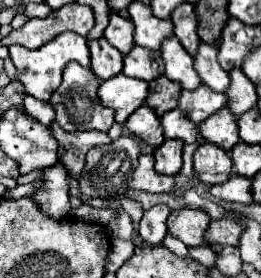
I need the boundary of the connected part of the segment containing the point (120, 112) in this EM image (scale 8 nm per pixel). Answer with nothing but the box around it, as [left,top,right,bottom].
[97,73,147,125]

